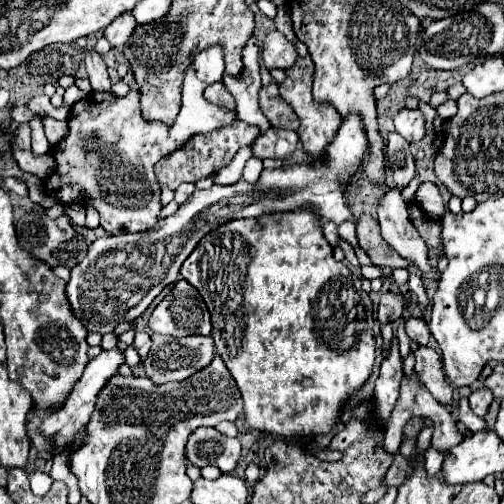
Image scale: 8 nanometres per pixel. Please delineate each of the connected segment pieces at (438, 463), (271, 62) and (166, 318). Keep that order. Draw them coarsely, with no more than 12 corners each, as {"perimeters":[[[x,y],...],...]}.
{"perimeters":[[[430,446],[424,453],[425,469],[435,475],[444,462],[443,454]],[[281,32],[265,36],[267,70],[295,64],[297,50]],[[183,278],[147,326],[169,336],[211,334],[209,310]]]}

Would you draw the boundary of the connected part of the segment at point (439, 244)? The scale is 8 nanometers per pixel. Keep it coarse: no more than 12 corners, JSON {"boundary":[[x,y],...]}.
{"boundary":[[413,204],[409,216],[429,254],[441,258],[441,220],[429,220]]}

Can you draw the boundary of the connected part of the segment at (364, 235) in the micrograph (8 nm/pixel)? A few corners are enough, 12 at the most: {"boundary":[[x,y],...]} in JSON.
{"boundary":[[371,214],[357,220],[357,240],[381,268],[409,268],[379,234]]}

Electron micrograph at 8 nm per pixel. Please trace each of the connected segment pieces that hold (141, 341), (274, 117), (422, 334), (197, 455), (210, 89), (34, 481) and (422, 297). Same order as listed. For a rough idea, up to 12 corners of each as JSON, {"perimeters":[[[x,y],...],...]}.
{"perimeters":[[[145,332],[135,334],[135,350],[141,362],[147,358],[151,338]],[[275,82],[261,88],[259,102],[273,128],[297,130],[299,116]],[[407,318],[407,336],[427,346],[431,332],[423,318]],[[197,428],[185,448],[195,466],[233,472],[241,458],[237,438]],[[223,84],[205,88],[209,102],[223,102],[235,110],[235,100]],[[43,472],[29,474],[33,494],[44,496],[53,479]],[[410,275],[408,285],[418,299],[422,313],[430,300],[421,277]]]}

